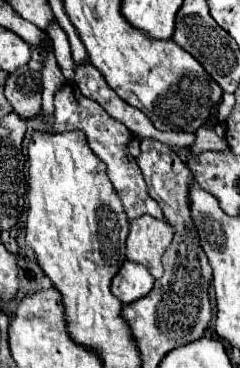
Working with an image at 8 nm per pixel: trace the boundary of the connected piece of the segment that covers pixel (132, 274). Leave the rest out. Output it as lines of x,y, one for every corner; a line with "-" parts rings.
124,261
116,277
112,279
112,293
124,303
134,303
142,297
146,297
154,287
154,277
146,271
146,267

